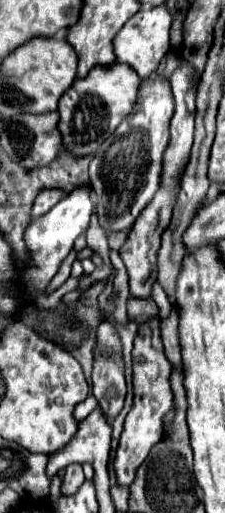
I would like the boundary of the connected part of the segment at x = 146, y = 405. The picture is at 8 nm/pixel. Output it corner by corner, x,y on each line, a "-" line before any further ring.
158,321
140,325
140,331
134,339
134,349
132,349
132,369
134,369
134,407
126,415
124,431
114,459
114,469
120,485
130,485
134,481
134,473
138,465
148,457
150,449
162,439
162,433
164,433
162,421
166,413
172,409
172,389
170,389
172,365
164,355

